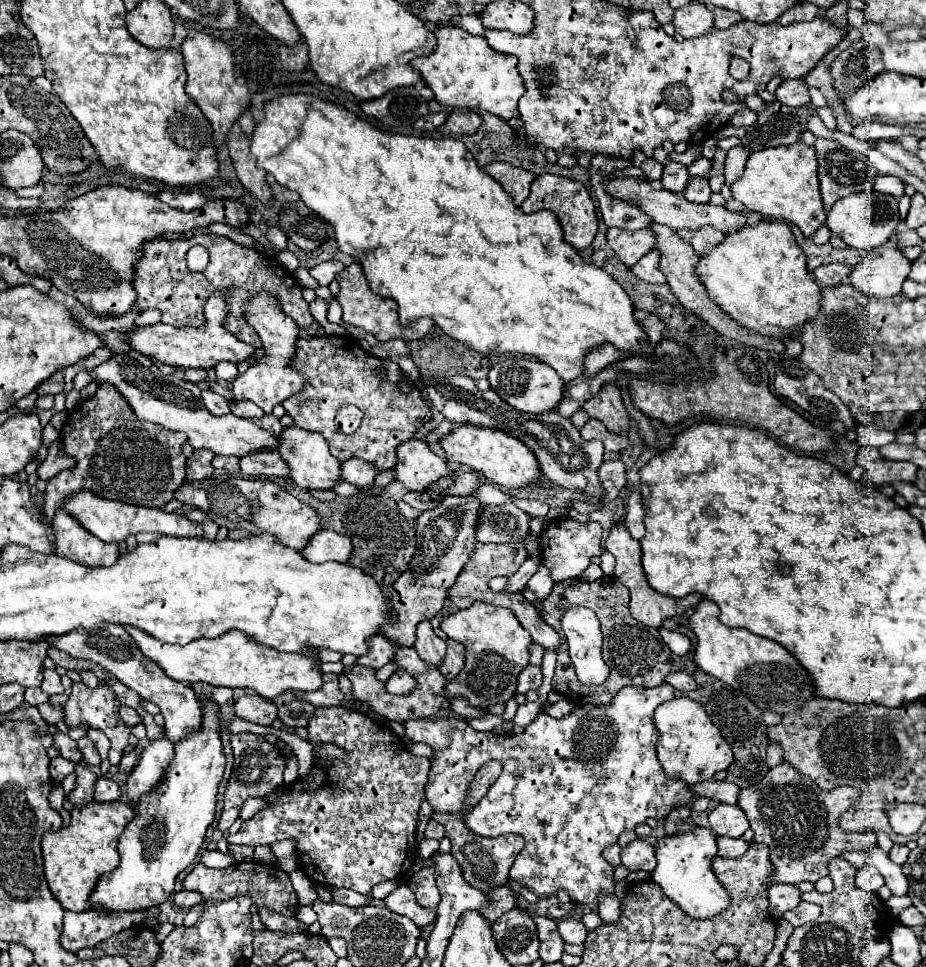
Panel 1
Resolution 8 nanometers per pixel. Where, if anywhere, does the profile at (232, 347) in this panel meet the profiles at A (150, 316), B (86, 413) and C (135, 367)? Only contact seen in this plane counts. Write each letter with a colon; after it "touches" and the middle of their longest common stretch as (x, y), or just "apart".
A: touches (144, 326)
B: apart
C: touches (144, 354)

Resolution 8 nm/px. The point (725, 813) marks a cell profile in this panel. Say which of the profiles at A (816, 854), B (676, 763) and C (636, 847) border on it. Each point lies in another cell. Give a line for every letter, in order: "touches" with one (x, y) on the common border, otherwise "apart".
A: touches (744, 813)
B: apart
C: apart

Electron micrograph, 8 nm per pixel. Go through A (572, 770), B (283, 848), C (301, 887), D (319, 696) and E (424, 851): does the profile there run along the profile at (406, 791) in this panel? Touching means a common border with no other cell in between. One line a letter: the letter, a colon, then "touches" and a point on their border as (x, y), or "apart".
A: touches (427, 778)
B: touches (287, 839)
C: touches (307, 876)
D: touches (329, 706)
E: touches (417, 850)

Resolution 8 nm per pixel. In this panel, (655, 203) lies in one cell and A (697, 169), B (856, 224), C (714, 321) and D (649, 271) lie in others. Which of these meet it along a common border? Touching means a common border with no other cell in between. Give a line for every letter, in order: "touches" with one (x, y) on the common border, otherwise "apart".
A: apart
B: apart
C: touches (665, 225)
D: apart

